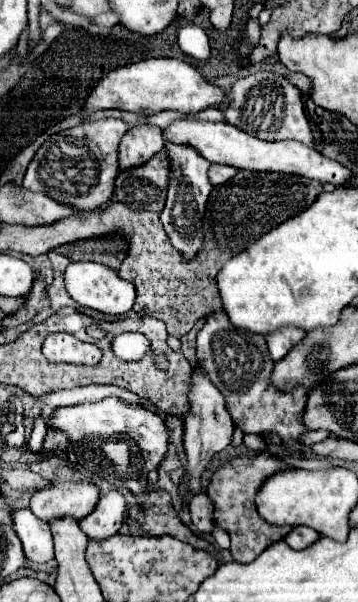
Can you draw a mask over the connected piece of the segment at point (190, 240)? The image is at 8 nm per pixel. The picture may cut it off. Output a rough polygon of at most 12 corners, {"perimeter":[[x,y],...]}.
{"perimeter":[[165,142],[169,190],[161,222],[193,258],[211,166],[193,146]]}

